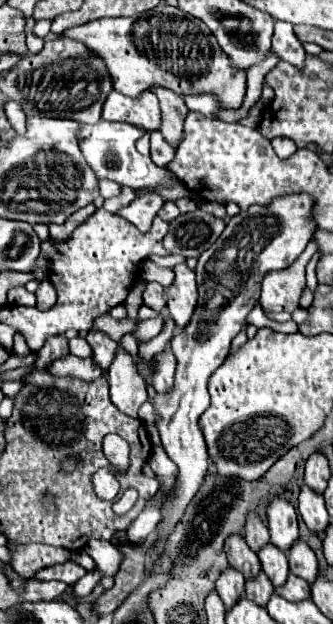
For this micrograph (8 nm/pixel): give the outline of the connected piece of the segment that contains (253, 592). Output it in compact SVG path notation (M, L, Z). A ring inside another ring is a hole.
M260 572L258 578L246 580L246 592L244 592L244 596L246 596L248 600L258 602L260 606L264 606L264 604L270 600L272 594L274 594L274 586L272 586L270 578L268 578L264 572Z

